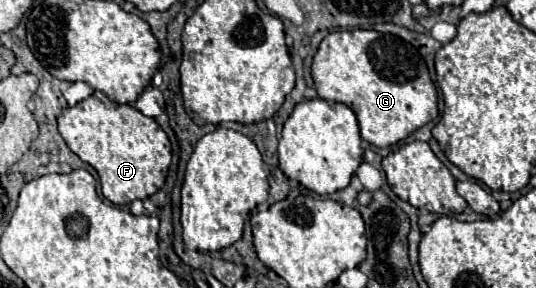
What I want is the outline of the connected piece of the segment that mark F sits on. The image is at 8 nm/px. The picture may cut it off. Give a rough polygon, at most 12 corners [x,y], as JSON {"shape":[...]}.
{"shape":[[94,91],[58,117],[114,205],[166,181],[166,133]]}

